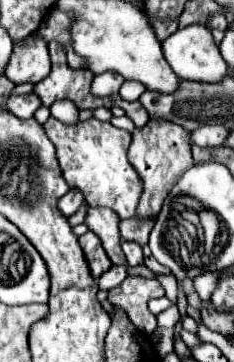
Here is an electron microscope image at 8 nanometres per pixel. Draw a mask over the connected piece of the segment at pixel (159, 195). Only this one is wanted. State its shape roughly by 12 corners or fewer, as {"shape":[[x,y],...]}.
{"shape":[[149,119],[129,163],[143,181],[137,217],[155,217],[191,165],[191,133]]}

